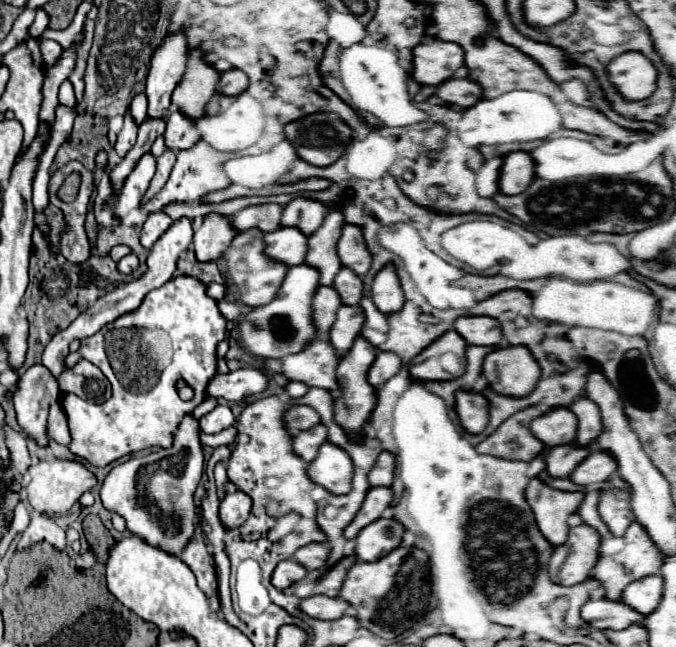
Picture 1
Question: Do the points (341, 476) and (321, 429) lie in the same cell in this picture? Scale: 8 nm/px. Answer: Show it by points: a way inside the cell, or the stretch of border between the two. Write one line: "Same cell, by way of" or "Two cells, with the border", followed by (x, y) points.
Two cells, with the border (308, 463), (311, 463), (317, 457), (319, 448), (327, 441)

